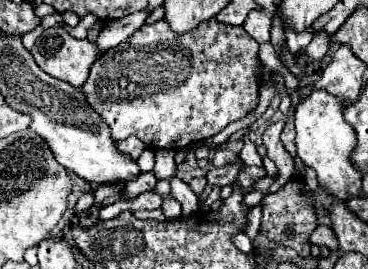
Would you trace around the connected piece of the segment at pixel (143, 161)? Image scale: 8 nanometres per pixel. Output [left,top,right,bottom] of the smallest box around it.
[136,148,154,172]

